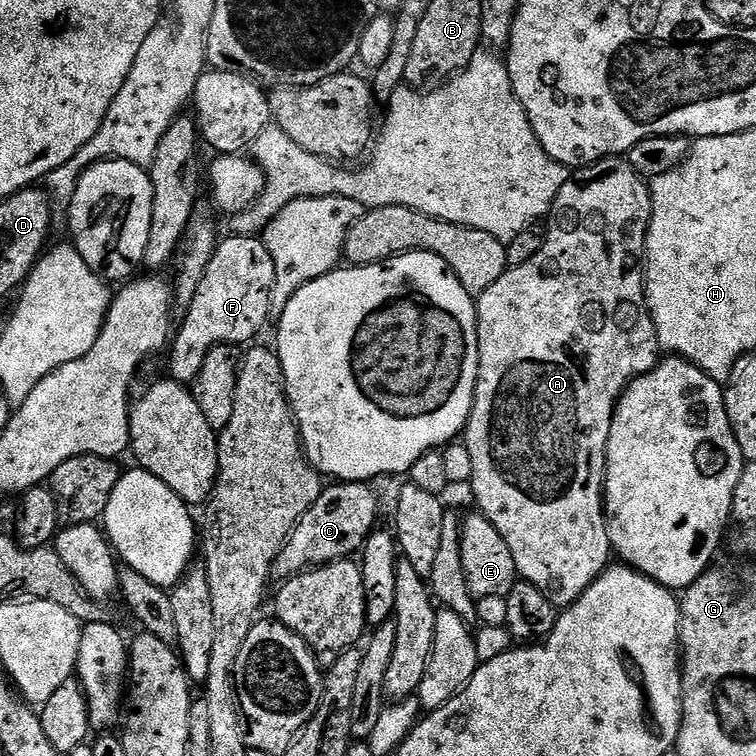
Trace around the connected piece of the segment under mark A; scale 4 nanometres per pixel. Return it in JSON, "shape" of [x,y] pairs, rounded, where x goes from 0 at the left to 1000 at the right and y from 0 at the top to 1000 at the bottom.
{"shape":[[[806,209],[794,212],[790,217],[780,217],[775,222],[758,226],[751,234],[749,246],[743,246],[743,251],[738,251],[738,262],[733,262],[730,278],[722,287],[722,311],[717,331],[712,331],[712,336],[706,336],[706,341],[701,341],[701,347],[696,347],[684,354],[673,354],[671,360],[664,362],[664,368],[659,368],[659,373],[653,373],[653,378],[648,378],[648,384],[643,384],[630,397],[630,430],[632,431],[632,474],[635,483],[632,484],[632,505],[627,516],[627,537],[624,546],[619,554],[619,563],[611,573],[612,586],[618,587],[622,595],[622,607],[627,611],[627,627],[622,636],[622,647],[630,655],[630,667],[634,676],[649,690],[659,706],[664,706],[664,712],[669,712],[669,722],[675,722],[675,733],[680,733],[680,749],[683,750],[684,763],[694,772],[705,772],[712,775],[712,780],[717,780],[717,786],[722,786],[722,791],[728,791],[728,796],[735,800],[737,806],[745,807],[753,799],[761,799],[762,792],[769,788],[779,775],[786,771],[792,762],[799,761],[799,753],[806,750],[807,742],[811,739],[810,718],[804,710],[804,685],[799,680],[799,623],[804,612],[802,611],[802,601],[804,599],[804,581],[807,579],[807,563],[810,554],[815,546],[815,530],[819,529],[831,513],[831,507],[835,503],[843,503],[849,495],[854,495],[861,487],[868,485],[876,475],[876,462],[870,447],[868,446],[868,433],[862,425],[862,417],[858,415],[852,401],[854,393],[852,390],[852,357],[849,353],[849,340],[852,336],[852,317],[857,312],[857,295],[862,287],[862,257],[858,245],[852,234],[835,222],[829,210],[825,209]]]}

